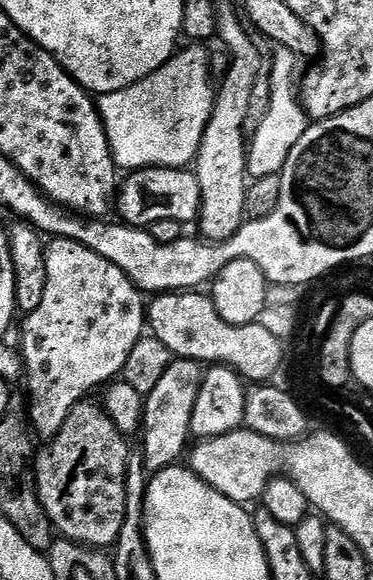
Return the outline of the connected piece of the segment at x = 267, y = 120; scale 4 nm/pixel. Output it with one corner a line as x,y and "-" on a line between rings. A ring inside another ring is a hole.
253,31
248,34
251,44
261,54
267,55
269,75
269,109
249,139
247,150
247,173
250,178
278,175
282,172
289,151
304,135
309,124
307,113
298,97
299,70
298,54
284,47
277,40
269,39
264,33

